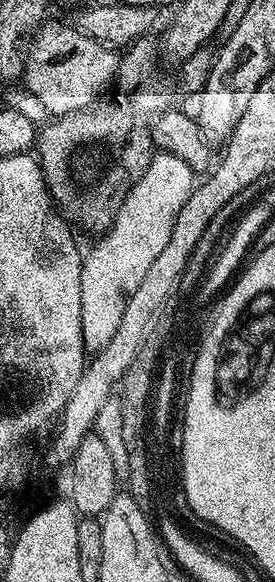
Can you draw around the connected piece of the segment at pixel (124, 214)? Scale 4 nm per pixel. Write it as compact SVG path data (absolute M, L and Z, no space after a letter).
M160 151L153 154L149 167L123 196L121 206L109 229L95 240L97 243L92 250L87 250L81 269L81 329L87 350L102 349L116 335L124 307L127 306L127 299L132 291L136 291L137 284L147 281L151 276L153 260L168 243L175 217L187 202L195 184L196 174L186 160L180 159L175 153Z

